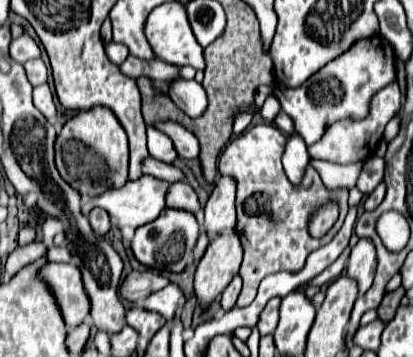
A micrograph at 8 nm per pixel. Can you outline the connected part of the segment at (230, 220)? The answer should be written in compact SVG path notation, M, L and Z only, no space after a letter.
M219 176L215 180L213 192L205 204L205 230L209 238L237 224L235 190L237 190L237 180L233 180L233 176Z

